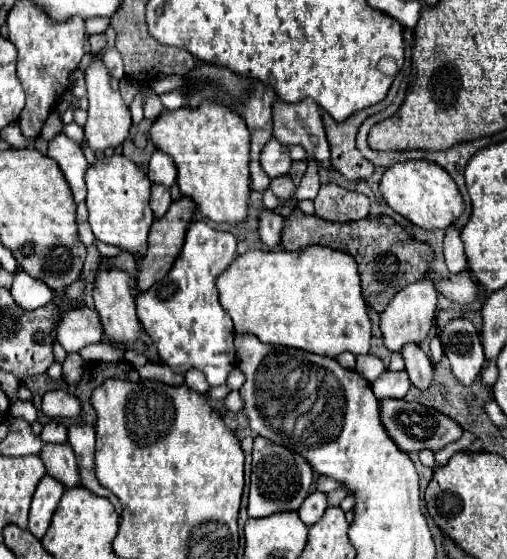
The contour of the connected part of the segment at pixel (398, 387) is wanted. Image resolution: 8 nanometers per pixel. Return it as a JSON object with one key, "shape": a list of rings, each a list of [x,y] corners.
{"shape":[[[383,372],[373,384],[373,394],[377,398],[403,398],[409,390],[409,378],[405,372]]]}

